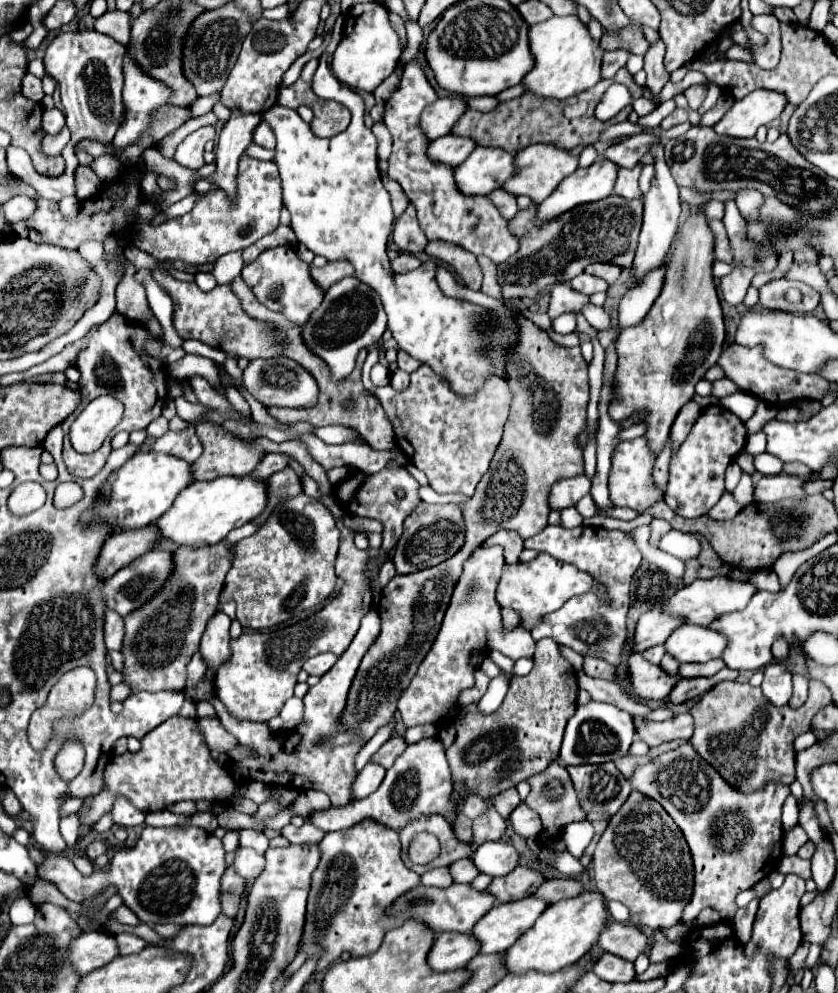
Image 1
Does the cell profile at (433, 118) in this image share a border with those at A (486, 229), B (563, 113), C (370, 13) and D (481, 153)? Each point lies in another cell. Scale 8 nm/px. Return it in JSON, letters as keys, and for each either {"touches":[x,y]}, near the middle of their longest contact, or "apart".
{"A":{"touches":[420,119]},"B":{"touches":[458,120]},"C":"apart","D":"apart"}

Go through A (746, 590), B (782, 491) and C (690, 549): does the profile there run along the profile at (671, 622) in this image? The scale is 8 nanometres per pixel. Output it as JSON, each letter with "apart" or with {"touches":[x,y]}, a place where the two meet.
{"A":{"touches":[673,614]},"B":"apart","C":"apart"}

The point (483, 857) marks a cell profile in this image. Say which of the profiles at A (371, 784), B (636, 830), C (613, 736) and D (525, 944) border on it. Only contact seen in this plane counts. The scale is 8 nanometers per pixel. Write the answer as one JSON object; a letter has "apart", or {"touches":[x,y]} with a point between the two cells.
{"A":"apart","B":"apart","C":"apart","D":"apart"}

